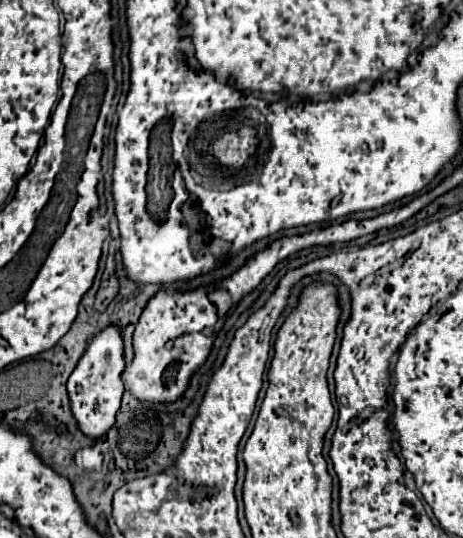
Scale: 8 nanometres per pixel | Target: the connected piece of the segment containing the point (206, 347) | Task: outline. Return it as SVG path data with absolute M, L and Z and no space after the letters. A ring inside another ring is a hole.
M204 290L194 292L158 292L144 308L136 324L132 342L134 358L122 372L126 390L138 402L170 404L184 396L190 378L202 368L212 352L214 340L224 326L228 314L220 316L216 304Z

